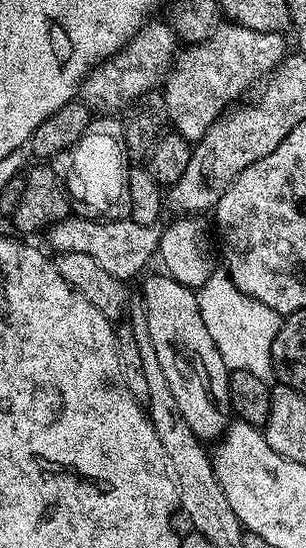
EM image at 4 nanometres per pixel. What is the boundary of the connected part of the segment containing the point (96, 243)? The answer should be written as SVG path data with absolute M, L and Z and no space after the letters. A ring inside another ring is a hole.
M75 213L51 224L46 232L48 239L59 253L85 253L113 277L130 281L134 275L142 276L148 270L147 262L156 258L159 249L160 228L137 225L130 217L114 219L89 219ZM143 271L143 272L142 272Z

